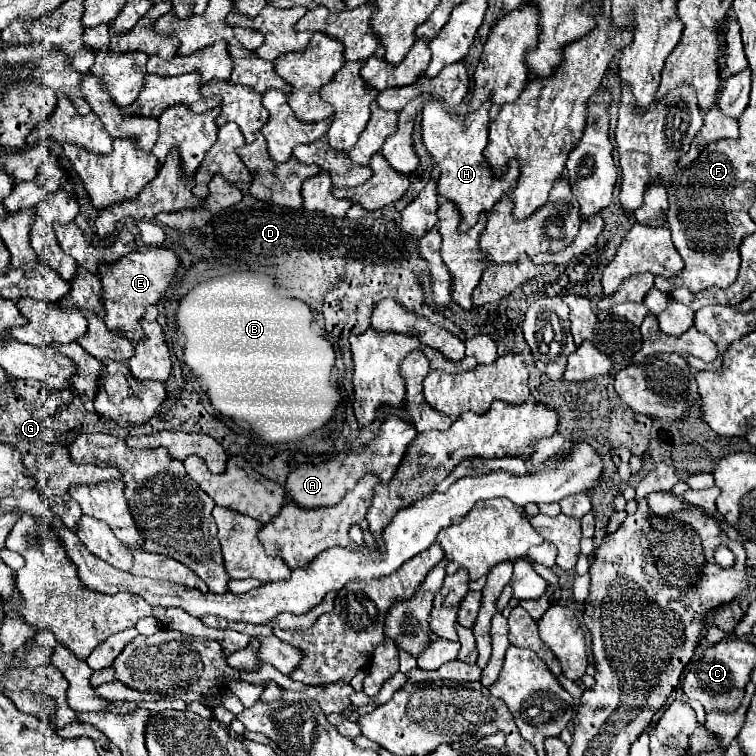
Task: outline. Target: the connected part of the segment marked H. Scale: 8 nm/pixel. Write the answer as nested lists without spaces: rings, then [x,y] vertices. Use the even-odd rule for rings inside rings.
[[[430,101],[422,111],[422,143],[434,161],[434,167],[440,169],[438,177],[438,195],[452,201],[460,213],[458,229],[468,231],[478,223],[480,213],[488,213],[504,195],[512,191],[518,179],[518,163],[510,163],[510,171],[494,177],[492,169],[484,161],[484,147],[488,141],[488,113],[490,103],[484,103],[478,111],[468,113],[468,117],[452,115],[438,101]]]

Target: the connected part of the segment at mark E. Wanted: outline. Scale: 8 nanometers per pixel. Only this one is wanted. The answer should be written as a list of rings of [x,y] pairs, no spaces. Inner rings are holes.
[[[140,249],[122,257],[114,265],[100,265],[100,279],[104,289],[104,323],[106,327],[130,341],[144,339],[140,321],[146,313],[146,305],[156,305],[162,293],[176,281],[176,269],[180,257],[170,249]]]

